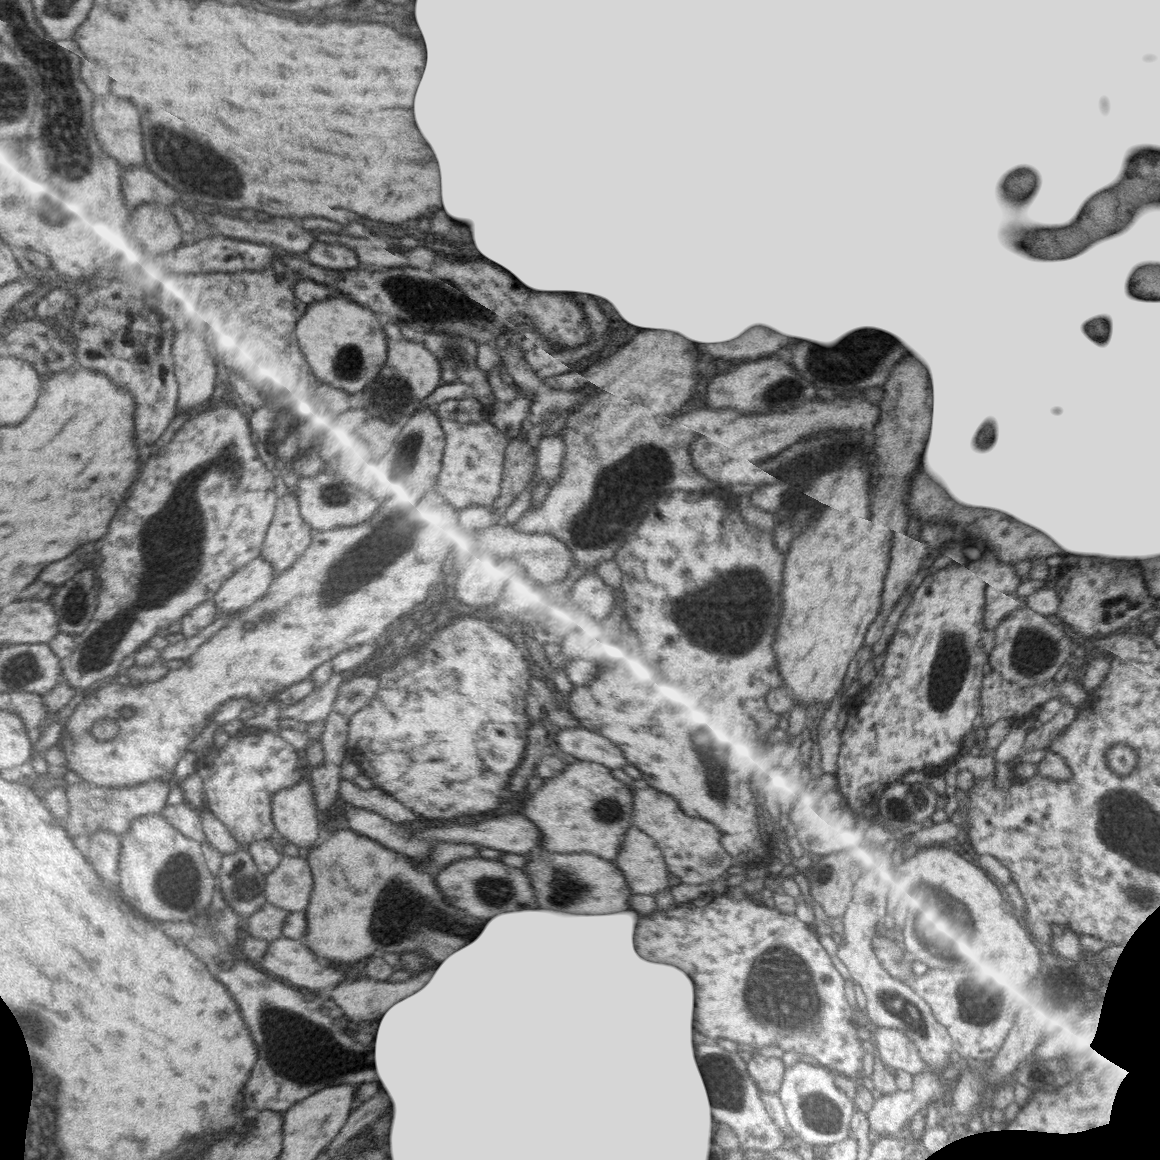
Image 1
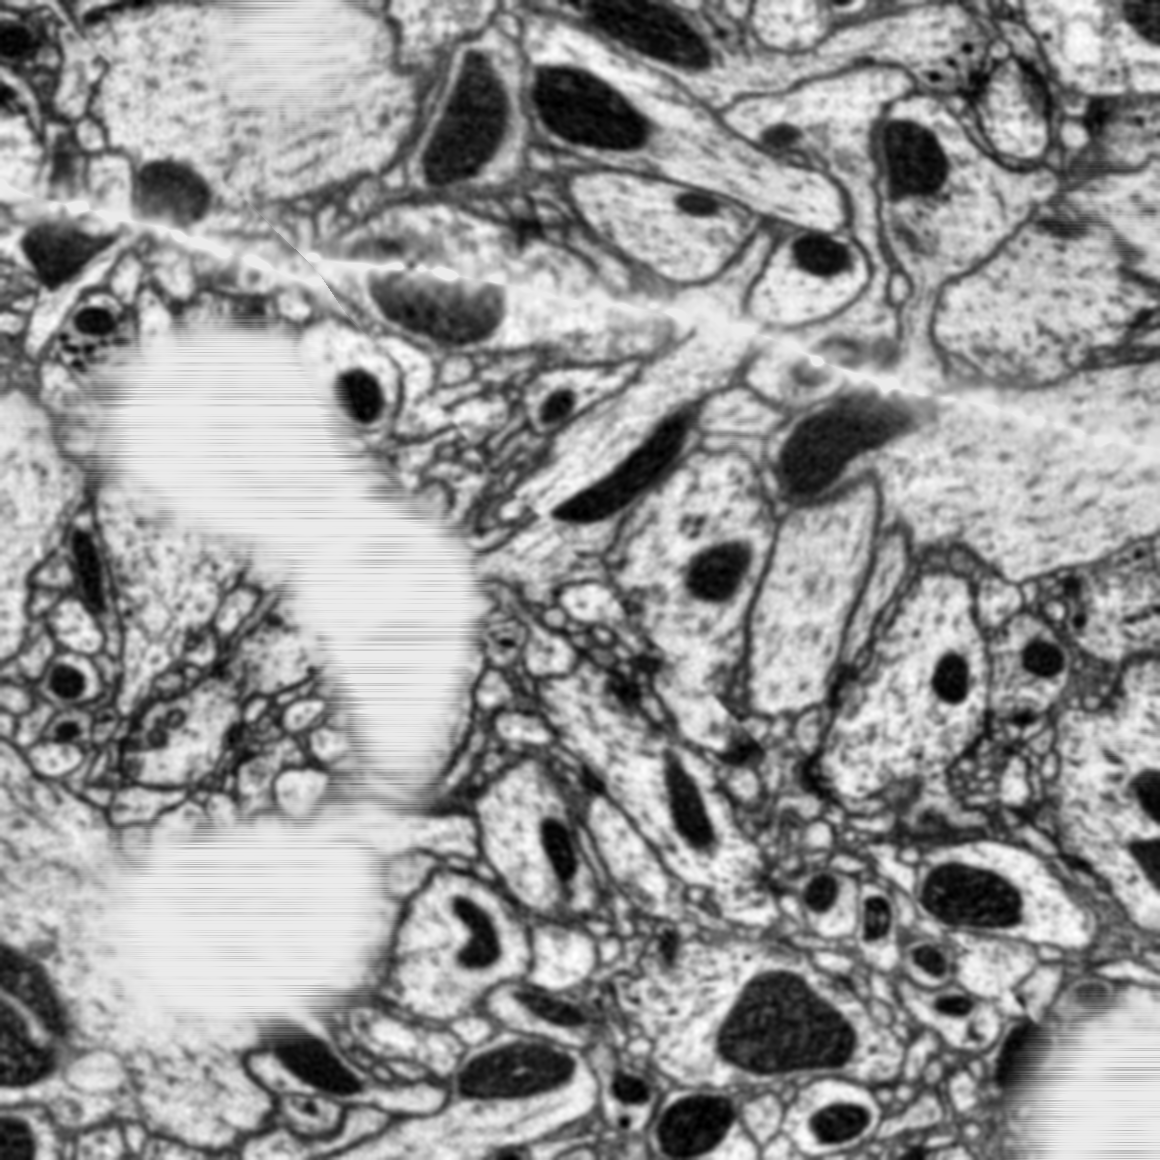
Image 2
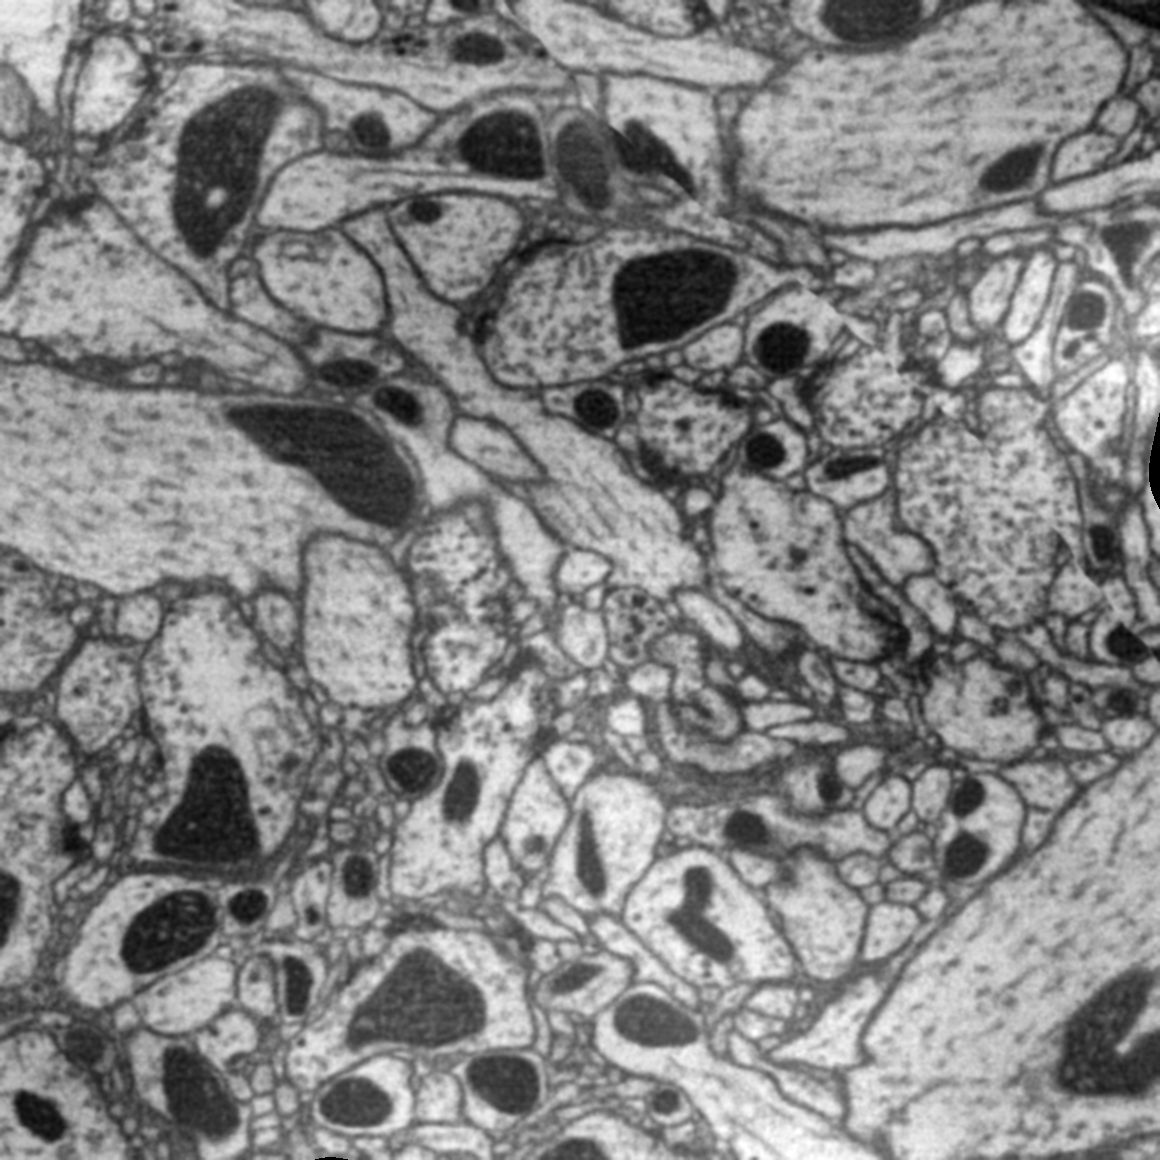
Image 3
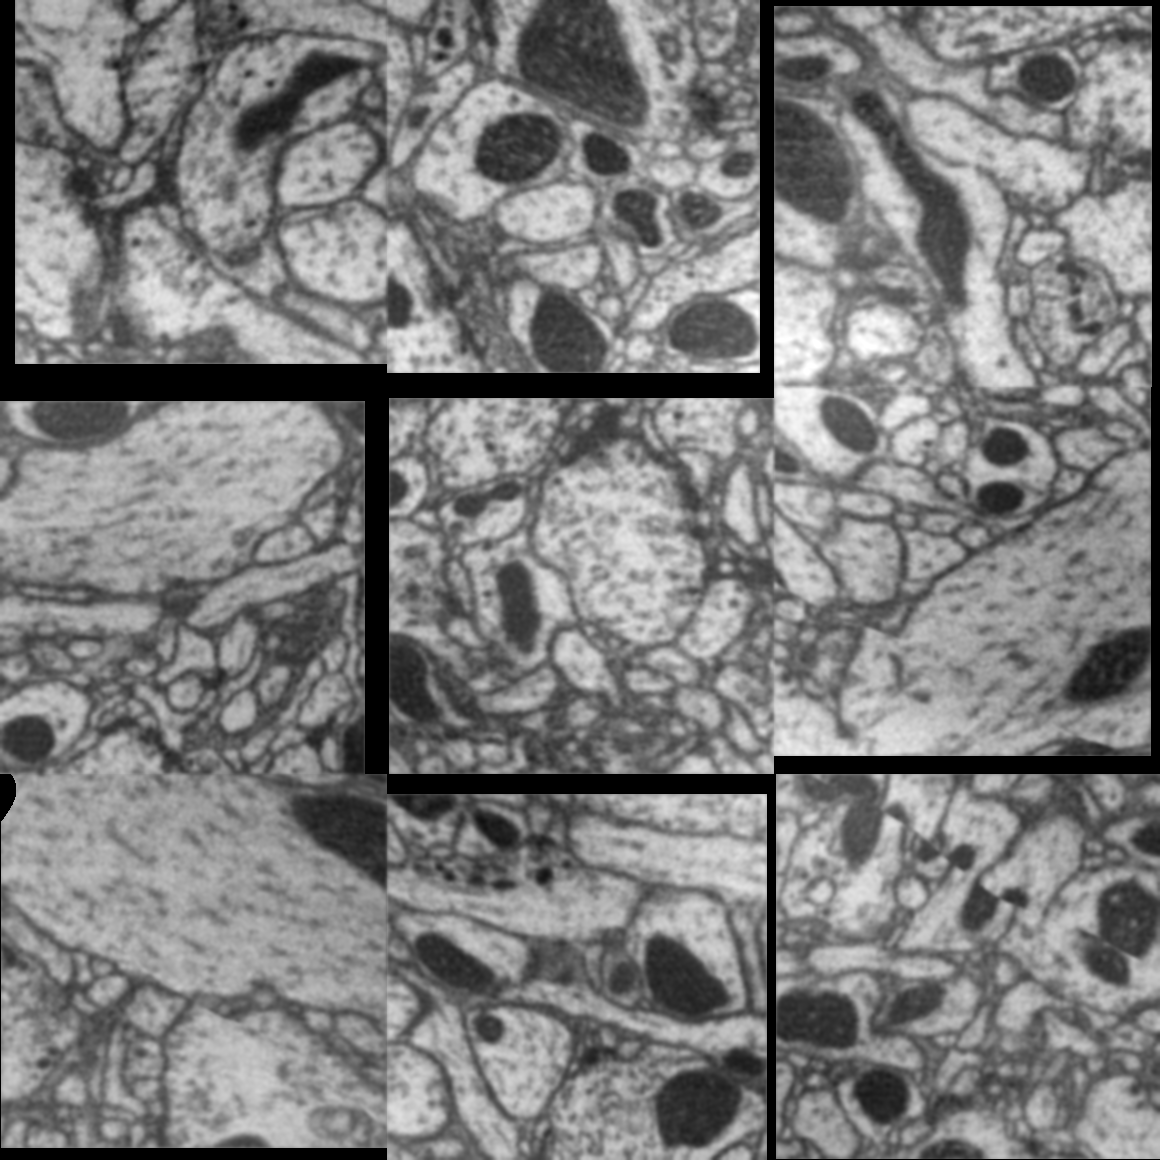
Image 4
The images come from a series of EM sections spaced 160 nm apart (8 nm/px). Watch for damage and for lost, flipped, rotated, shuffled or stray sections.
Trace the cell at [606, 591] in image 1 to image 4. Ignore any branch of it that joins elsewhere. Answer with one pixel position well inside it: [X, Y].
[1034, 246]

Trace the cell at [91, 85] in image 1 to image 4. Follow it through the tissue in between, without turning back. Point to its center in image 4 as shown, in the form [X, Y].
[320, 523]

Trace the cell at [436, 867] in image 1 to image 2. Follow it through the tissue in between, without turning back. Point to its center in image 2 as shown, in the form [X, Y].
[402, 877]

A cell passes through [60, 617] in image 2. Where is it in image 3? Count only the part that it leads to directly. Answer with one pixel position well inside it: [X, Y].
[1078, 587]

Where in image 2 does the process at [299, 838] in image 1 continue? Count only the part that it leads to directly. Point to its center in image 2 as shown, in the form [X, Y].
[297, 792]

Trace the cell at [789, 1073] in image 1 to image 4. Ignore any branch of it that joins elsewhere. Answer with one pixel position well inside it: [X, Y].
[726, 330]

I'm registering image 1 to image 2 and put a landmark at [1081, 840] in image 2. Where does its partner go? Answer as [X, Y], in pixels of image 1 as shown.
[1047, 872]

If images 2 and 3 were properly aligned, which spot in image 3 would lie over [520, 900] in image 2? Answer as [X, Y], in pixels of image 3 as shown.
[628, 864]

